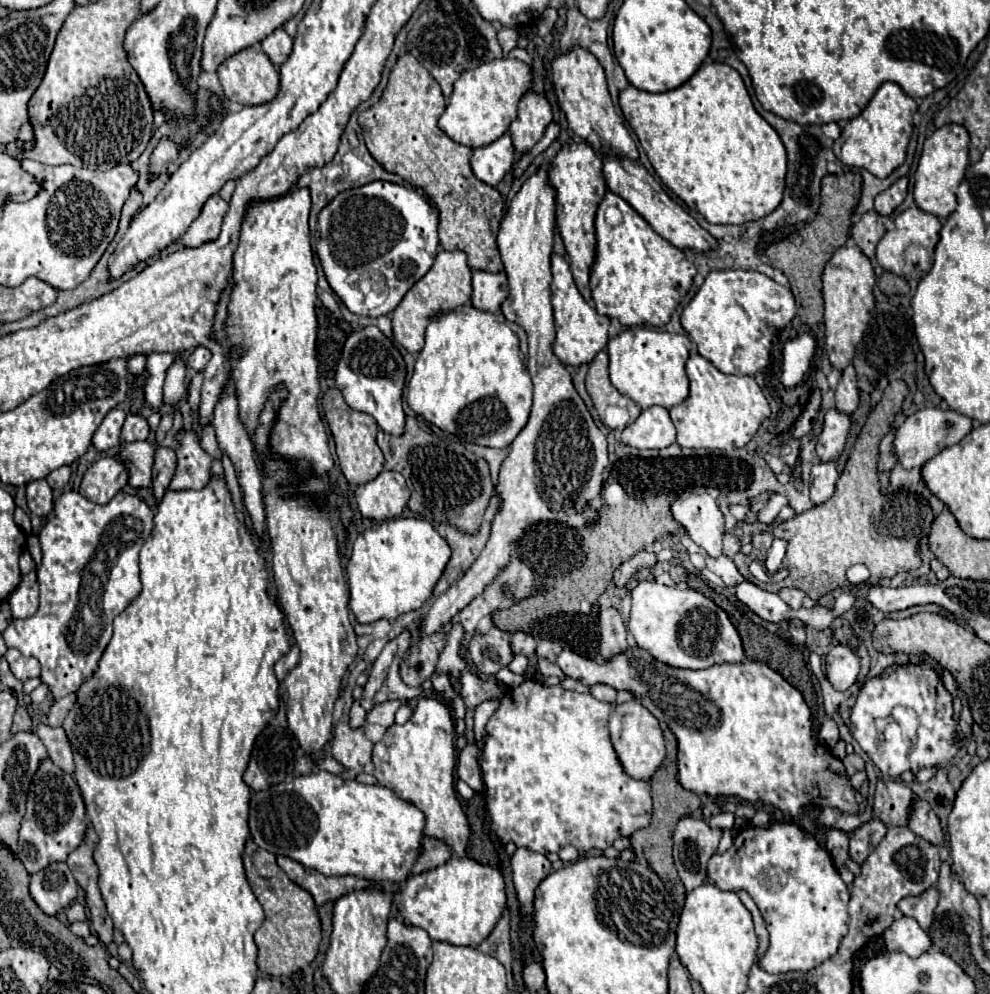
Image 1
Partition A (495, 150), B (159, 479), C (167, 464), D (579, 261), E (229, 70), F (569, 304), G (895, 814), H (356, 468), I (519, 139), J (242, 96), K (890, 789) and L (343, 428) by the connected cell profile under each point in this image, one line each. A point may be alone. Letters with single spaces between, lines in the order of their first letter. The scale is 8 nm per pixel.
A
B C
D
E J
F
G K
H L
I

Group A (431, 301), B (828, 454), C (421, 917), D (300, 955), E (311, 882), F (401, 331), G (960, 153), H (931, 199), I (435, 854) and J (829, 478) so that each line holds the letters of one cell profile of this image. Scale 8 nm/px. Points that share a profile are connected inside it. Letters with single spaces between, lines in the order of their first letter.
A F
B
C
D
E
G H
I
J

